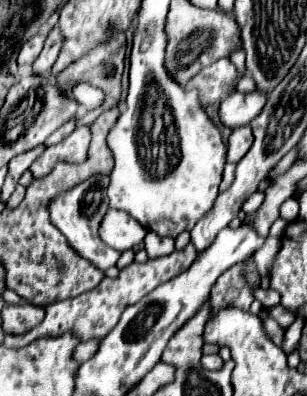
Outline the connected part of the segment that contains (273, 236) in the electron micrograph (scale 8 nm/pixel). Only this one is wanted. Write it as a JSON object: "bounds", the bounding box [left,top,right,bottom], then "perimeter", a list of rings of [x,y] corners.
{"bounds":[253,217,288,288],"perimeter":[[[279,217],[271,226],[267,241],[261,249],[254,253],[253,258],[261,276],[259,287],[269,288],[269,273],[274,265],[276,255],[281,247],[281,238],[288,226],[288,221]]]}

